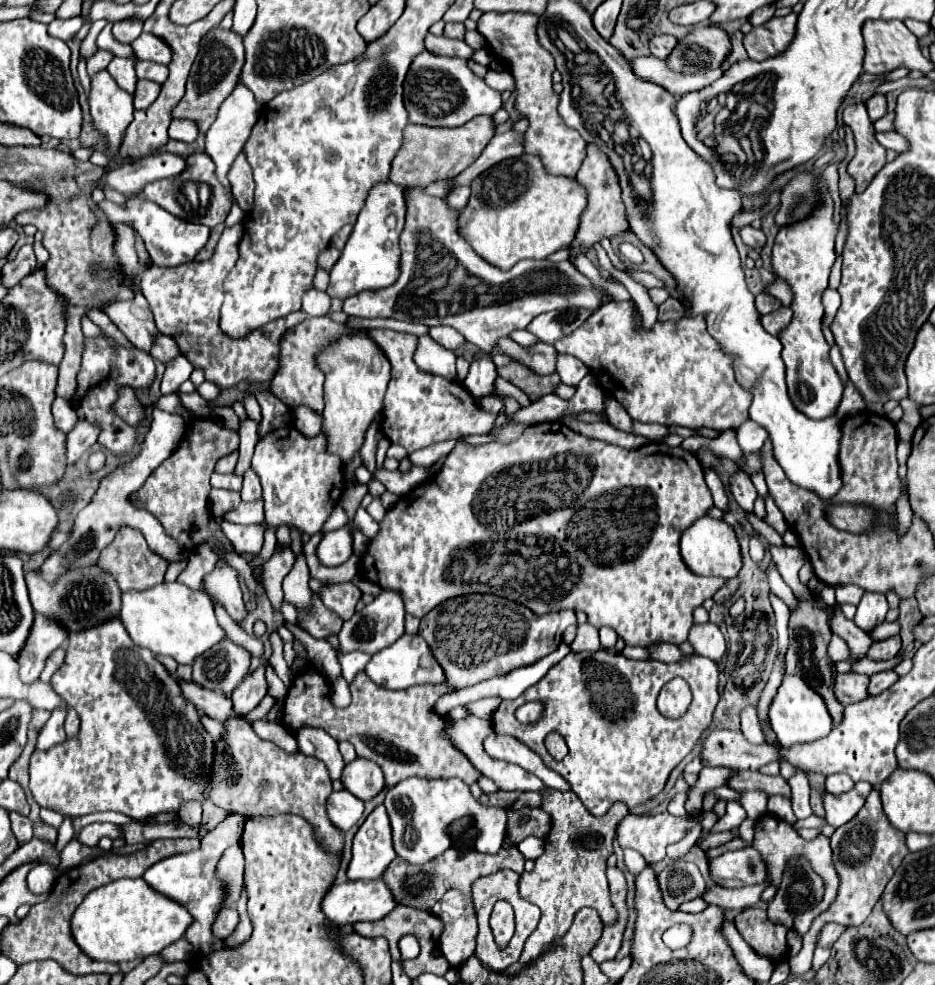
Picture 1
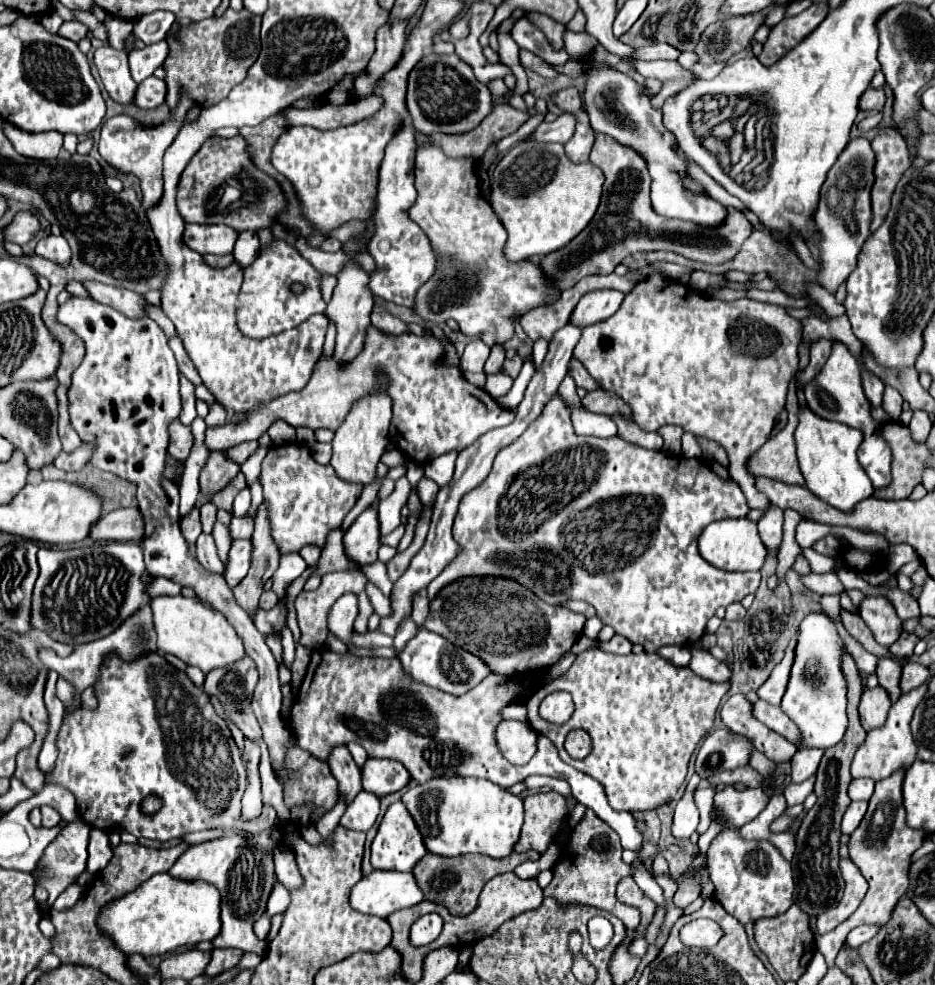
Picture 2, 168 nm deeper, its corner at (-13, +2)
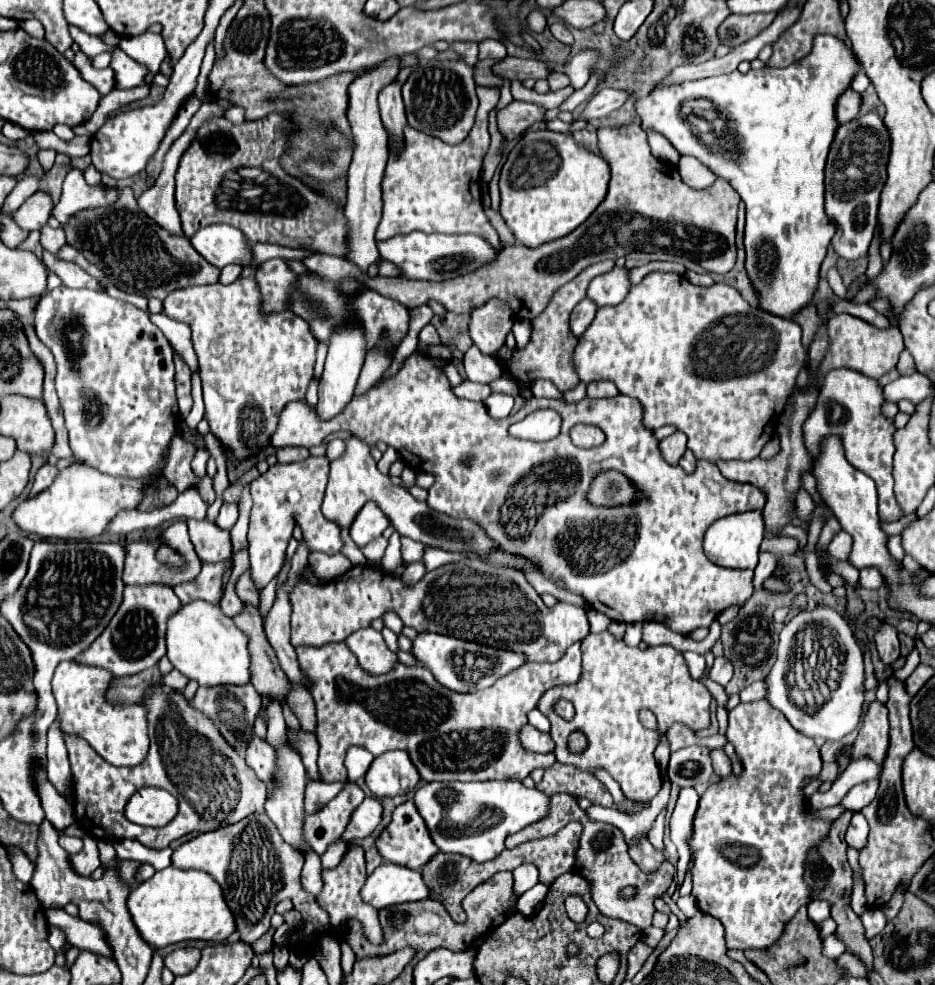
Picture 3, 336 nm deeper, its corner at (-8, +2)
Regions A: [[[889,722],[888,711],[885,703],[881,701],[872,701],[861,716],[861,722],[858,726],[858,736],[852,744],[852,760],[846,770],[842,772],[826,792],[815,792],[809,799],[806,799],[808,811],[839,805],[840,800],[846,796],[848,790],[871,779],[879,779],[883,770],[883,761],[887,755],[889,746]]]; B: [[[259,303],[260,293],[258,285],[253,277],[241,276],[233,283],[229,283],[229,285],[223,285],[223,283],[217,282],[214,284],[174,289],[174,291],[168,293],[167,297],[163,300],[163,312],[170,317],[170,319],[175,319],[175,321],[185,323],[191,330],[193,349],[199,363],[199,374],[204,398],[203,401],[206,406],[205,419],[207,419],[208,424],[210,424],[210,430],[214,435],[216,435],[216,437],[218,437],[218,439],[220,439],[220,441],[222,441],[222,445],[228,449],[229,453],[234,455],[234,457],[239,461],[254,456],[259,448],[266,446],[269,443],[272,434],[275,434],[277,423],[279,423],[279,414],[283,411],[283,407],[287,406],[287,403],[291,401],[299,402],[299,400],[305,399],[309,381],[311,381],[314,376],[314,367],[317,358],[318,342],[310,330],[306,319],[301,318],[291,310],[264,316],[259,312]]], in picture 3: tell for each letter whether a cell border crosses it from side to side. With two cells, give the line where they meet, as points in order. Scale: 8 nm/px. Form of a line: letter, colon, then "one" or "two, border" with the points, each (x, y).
A: two, border (852, 760), (867, 755), (882, 764)
B: one

